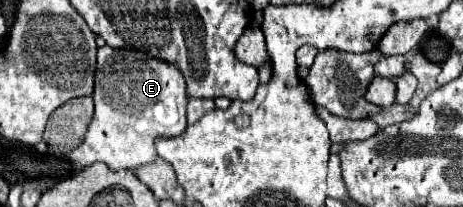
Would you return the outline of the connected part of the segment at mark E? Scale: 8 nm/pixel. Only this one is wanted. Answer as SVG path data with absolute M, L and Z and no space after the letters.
M109 45L101 47L97 53L93 93L95 115L83 143L69 153L69 159L73 159L77 169L101 161L115 171L135 169L143 163L155 161L155 137L175 137L187 127L185 89L185 77L177 65L131 49L115 49Z

